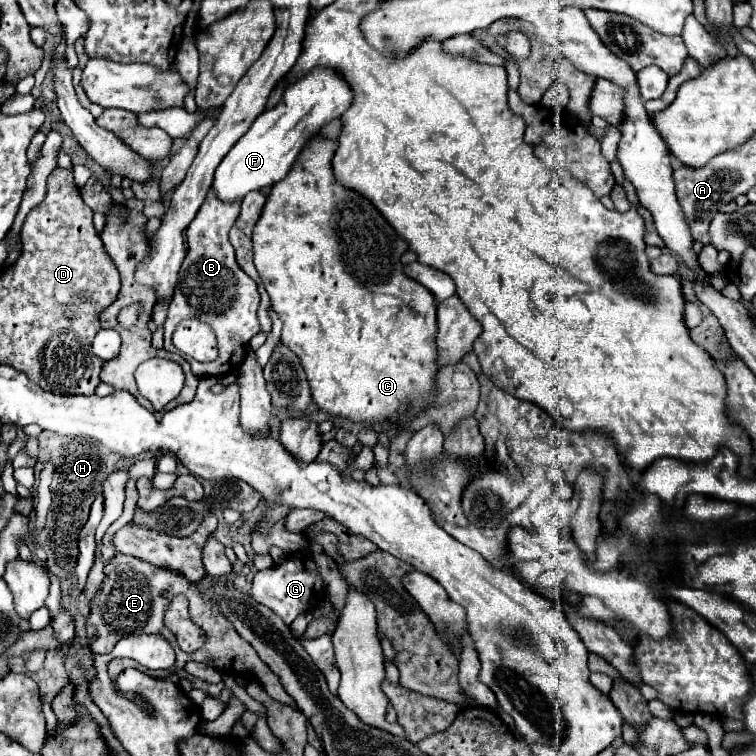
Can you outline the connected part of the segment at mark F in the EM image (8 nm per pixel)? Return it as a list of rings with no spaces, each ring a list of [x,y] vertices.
[[[314,68],[306,78],[288,86],[284,90],[286,100],[282,100],[272,110],[262,112],[250,130],[232,146],[232,150],[218,164],[212,180],[212,190],[222,202],[240,202],[248,192],[262,190],[280,182],[292,164],[296,162],[302,148],[314,138],[322,126],[340,118],[340,114],[350,106],[352,92],[338,74],[330,68]]]

